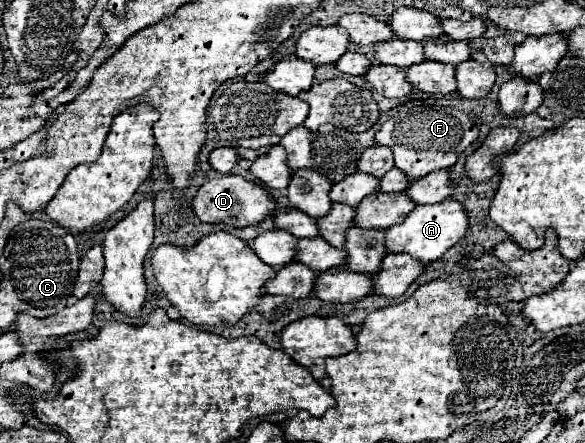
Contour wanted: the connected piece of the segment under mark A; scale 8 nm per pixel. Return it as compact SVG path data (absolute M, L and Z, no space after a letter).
M448 198L440 204L428 204L428 206L416 206L410 216L402 224L396 224L394 228L386 228L386 248L388 252L406 252L414 256L416 260L422 260L424 264L430 264L438 260L446 250L450 250L456 242L464 238L468 230L468 212L464 204Z

